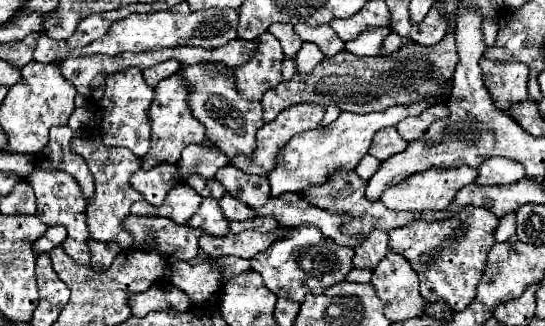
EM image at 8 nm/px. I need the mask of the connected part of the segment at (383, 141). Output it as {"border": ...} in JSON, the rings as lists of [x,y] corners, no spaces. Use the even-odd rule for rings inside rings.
{"border":[[[389,126],[389,128],[383,128],[383,130],[377,132],[377,136],[371,142],[369,154],[383,162],[383,160],[387,160],[393,154],[403,152],[405,148],[407,148],[407,140],[403,140],[399,136],[399,132],[397,132],[395,126]]]}

